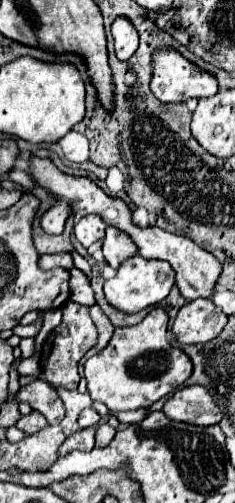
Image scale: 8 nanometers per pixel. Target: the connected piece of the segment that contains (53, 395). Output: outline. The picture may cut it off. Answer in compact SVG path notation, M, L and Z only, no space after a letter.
M32 380L28 386L22 386L16 392L18 402L28 402L34 410L44 414L48 424L59 424L65 416L64 404L56 392L46 380Z

